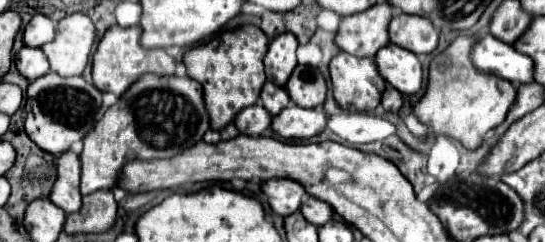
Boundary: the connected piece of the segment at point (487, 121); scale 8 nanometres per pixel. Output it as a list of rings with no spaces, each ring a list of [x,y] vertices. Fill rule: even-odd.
[[[457,36],[447,50],[443,50],[433,58],[429,66],[425,94],[413,106],[413,114],[417,116],[417,120],[433,130],[431,134],[433,138],[439,138],[439,136],[453,138],[461,142],[465,148],[481,146],[483,136],[505,120],[517,94],[511,82],[505,82],[503,78],[497,78],[497,76],[481,74],[469,62],[473,42],[475,38],[471,36]]]

